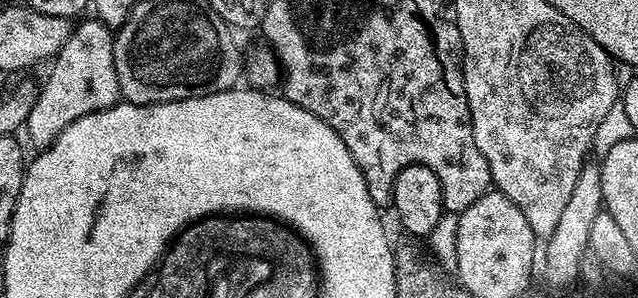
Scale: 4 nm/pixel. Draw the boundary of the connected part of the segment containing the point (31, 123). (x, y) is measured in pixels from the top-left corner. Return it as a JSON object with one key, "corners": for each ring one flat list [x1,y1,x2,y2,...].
{"corners":[[96,16,81,21,70,29,67,44,52,59,49,75,40,83,39,100,35,100,35,108,31,108,25,121,24,133,29,133,37,148,50,146,72,122,115,106,121,98,113,55,114,31]]}

